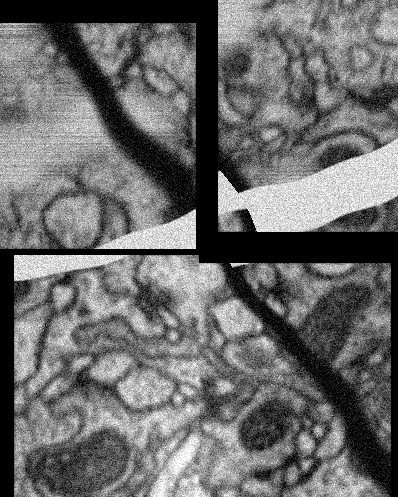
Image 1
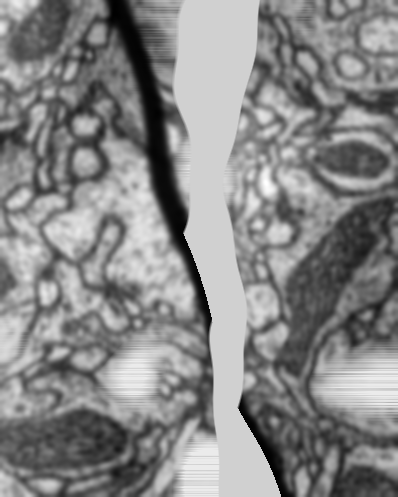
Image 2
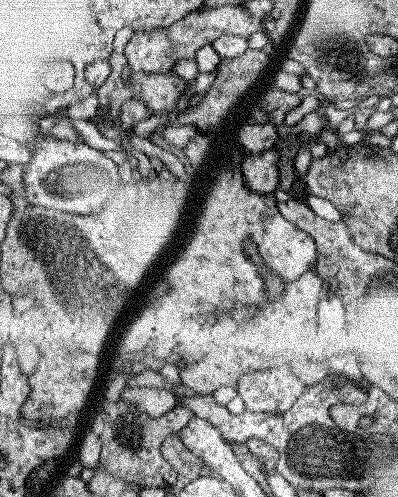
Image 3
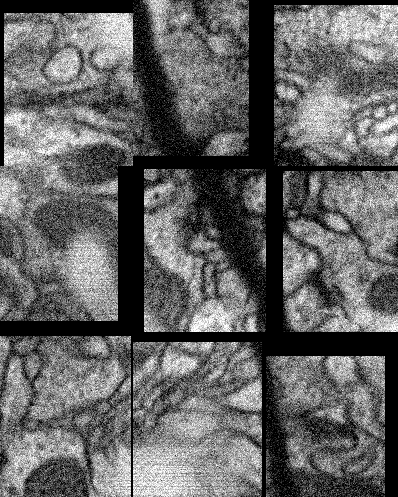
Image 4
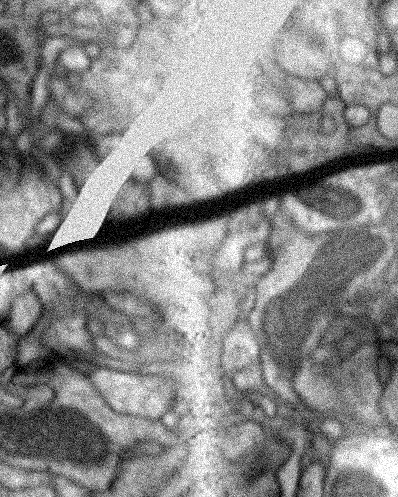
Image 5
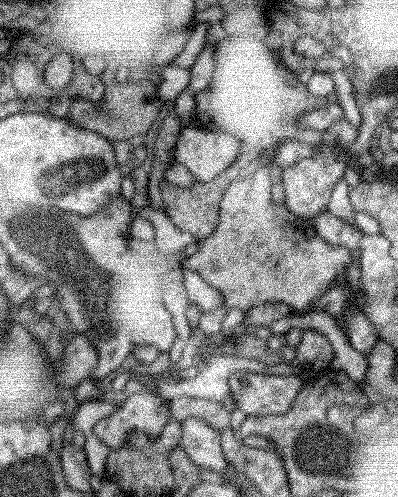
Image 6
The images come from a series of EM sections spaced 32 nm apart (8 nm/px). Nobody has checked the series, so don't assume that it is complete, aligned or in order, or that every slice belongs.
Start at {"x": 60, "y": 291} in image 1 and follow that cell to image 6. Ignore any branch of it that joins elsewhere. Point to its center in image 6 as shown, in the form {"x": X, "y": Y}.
{"x": 363, "y": 337}

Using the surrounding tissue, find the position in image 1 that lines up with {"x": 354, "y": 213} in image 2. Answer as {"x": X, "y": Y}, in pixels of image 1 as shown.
{"x": 327, "y": 296}

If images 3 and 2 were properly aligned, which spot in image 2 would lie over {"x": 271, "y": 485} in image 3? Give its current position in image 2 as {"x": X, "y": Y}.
{"x": 145, "y": 469}

